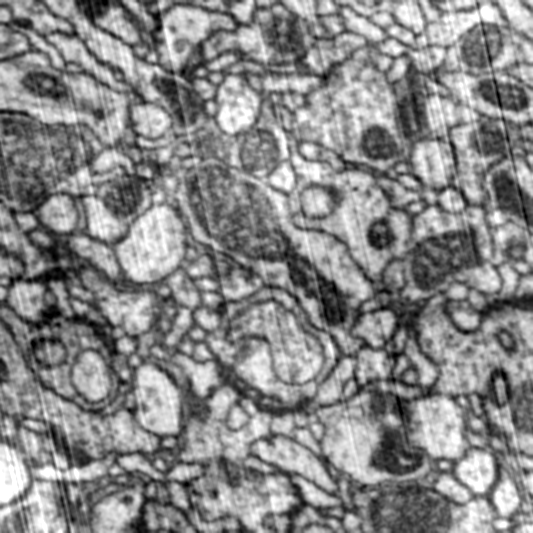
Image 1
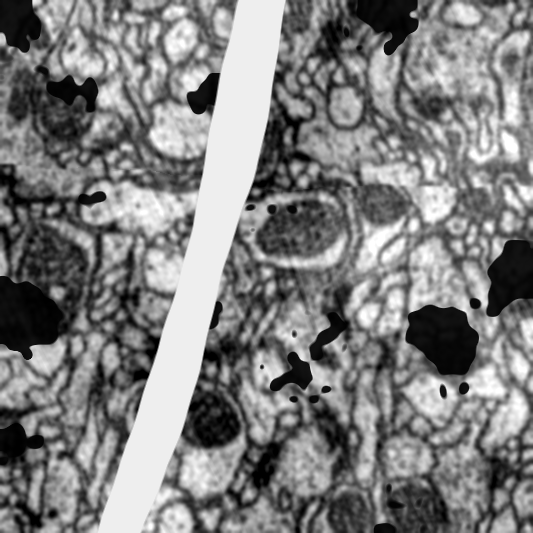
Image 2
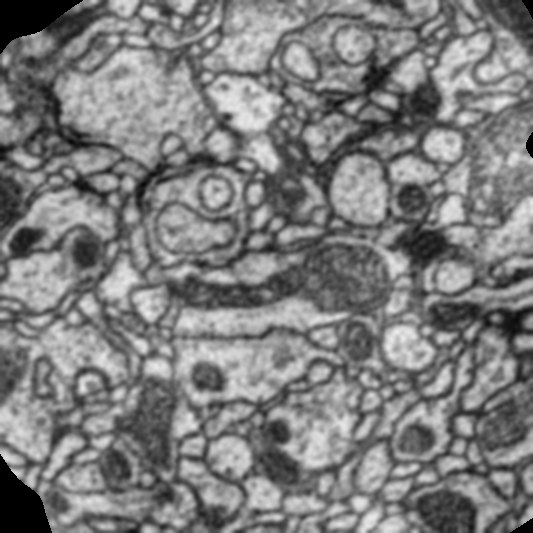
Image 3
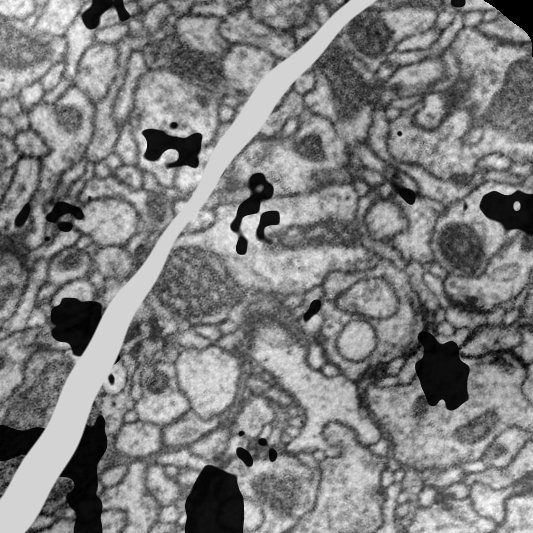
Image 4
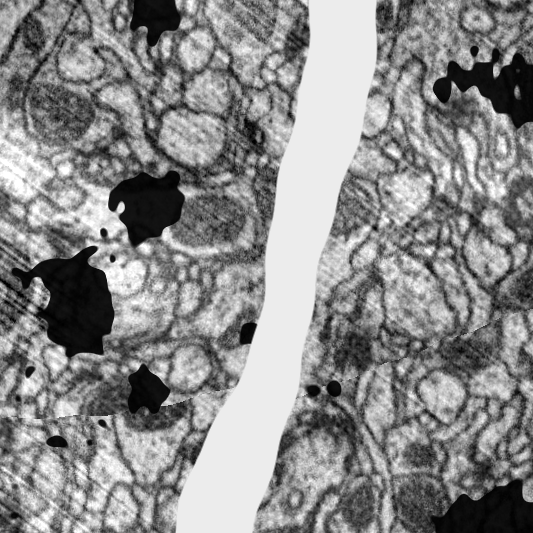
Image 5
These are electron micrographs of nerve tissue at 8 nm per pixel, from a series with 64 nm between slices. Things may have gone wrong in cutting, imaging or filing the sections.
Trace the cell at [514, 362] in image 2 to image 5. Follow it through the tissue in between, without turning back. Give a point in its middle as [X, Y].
[530, 391]

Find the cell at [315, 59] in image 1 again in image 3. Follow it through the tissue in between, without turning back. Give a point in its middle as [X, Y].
[371, 475]

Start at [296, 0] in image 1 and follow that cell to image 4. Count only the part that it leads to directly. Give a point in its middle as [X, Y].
[8, 107]

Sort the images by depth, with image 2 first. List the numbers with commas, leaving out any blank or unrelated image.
2, 5, 4, 3, 1

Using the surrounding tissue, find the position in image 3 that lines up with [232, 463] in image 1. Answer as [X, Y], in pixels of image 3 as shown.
[144, 109]

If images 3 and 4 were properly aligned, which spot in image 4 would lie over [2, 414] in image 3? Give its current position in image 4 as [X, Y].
[503, 70]

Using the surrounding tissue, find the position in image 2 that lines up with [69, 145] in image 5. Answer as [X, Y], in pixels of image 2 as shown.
[75, 142]

